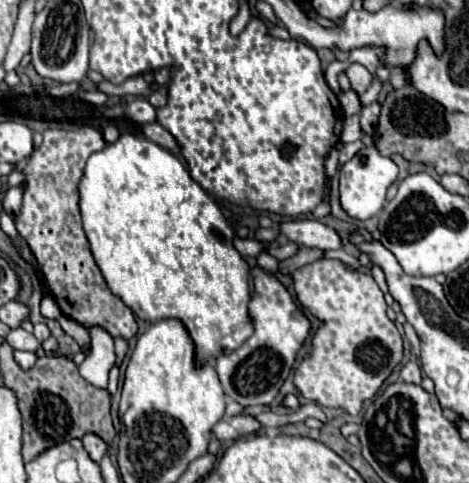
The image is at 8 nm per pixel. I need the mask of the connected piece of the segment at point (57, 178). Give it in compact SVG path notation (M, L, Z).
M82 126L78 130L46 130L42 146L36 148L28 166L24 168L26 192L22 212L16 218L16 228L34 252L40 270L66 316L78 320L86 328L102 326L106 332L110 332L110 336L122 336L130 340L136 334L138 324L132 310L106 286L102 272L90 252L88 238L82 230L78 208L78 184L84 176L86 160L104 146L106 142L102 134L92 126Z

